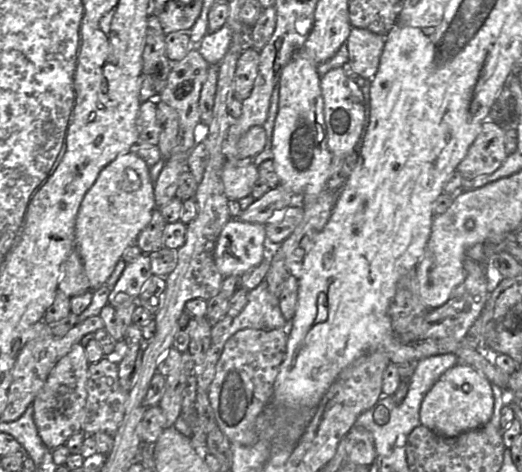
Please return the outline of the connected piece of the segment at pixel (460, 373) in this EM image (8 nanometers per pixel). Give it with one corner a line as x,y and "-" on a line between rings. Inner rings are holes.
456,363
445,371
425,395
419,412
420,423
435,434
452,438
487,424
493,415
491,382
471,366

